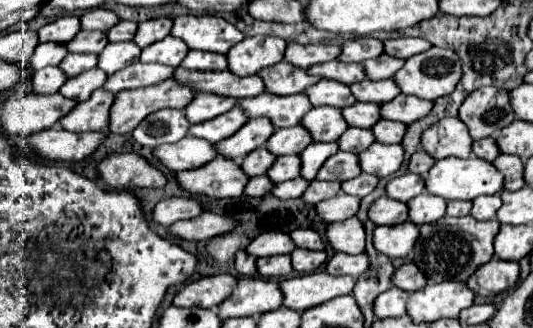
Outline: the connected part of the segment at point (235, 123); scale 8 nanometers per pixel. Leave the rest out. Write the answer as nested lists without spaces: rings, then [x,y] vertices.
[[[234,107],[228,113],[224,113],[222,117],[214,117],[212,121],[204,121],[200,125],[190,125],[188,133],[202,137],[210,143],[218,143],[218,141],[232,137],[246,121],[248,121],[248,117],[244,117],[244,109]]]

